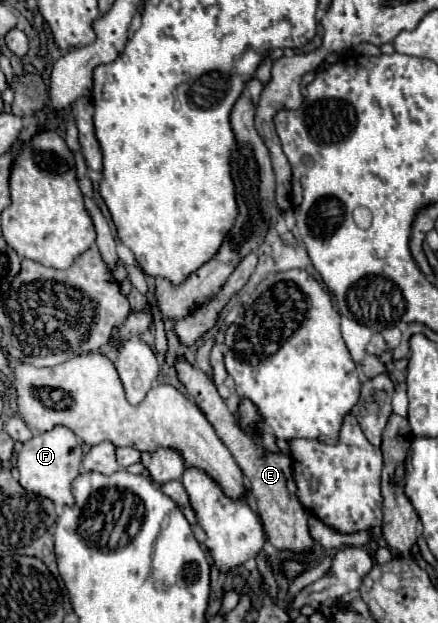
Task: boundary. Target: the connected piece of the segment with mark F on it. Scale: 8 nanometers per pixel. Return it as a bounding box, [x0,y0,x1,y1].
[17,425,83,505]

